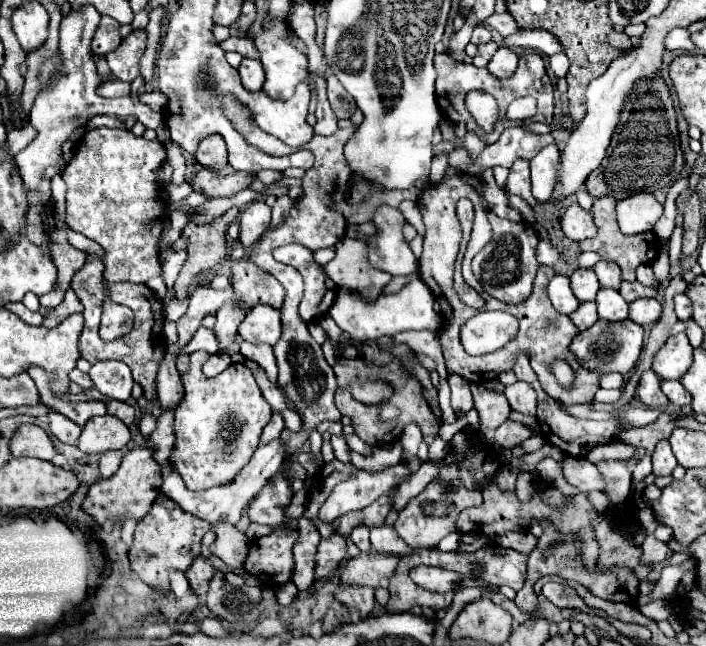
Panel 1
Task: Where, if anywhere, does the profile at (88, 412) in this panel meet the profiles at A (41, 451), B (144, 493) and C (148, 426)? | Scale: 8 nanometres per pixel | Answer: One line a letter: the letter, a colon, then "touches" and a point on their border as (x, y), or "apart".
A: apart
B: apart
C: apart

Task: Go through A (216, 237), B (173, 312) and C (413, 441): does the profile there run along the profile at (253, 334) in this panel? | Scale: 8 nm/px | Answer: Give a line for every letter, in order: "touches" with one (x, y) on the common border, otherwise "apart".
A: apart
B: apart
C: apart

